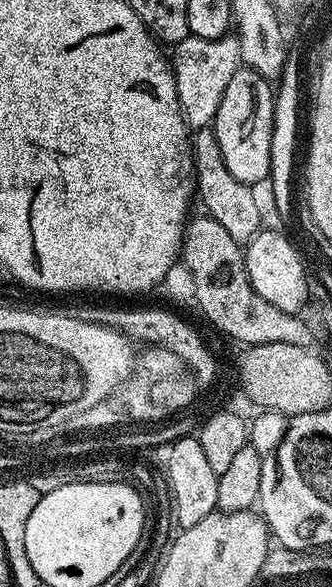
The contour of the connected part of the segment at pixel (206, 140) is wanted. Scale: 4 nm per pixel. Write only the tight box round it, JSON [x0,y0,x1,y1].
[191,128,261,241]

